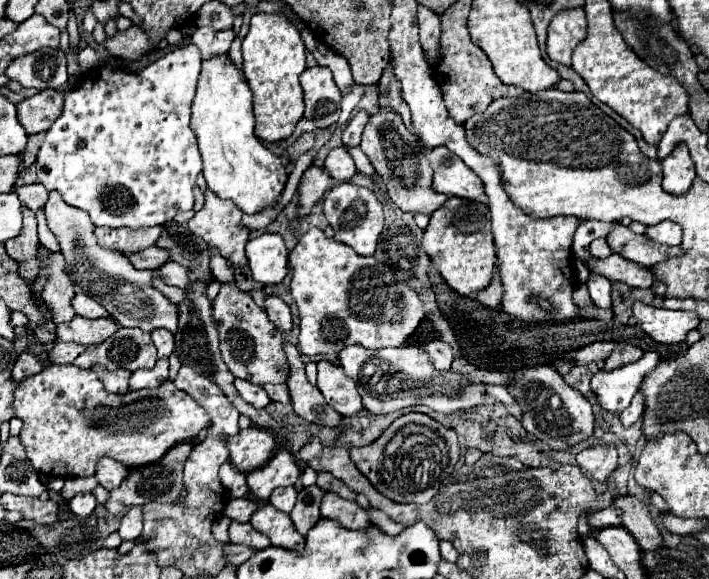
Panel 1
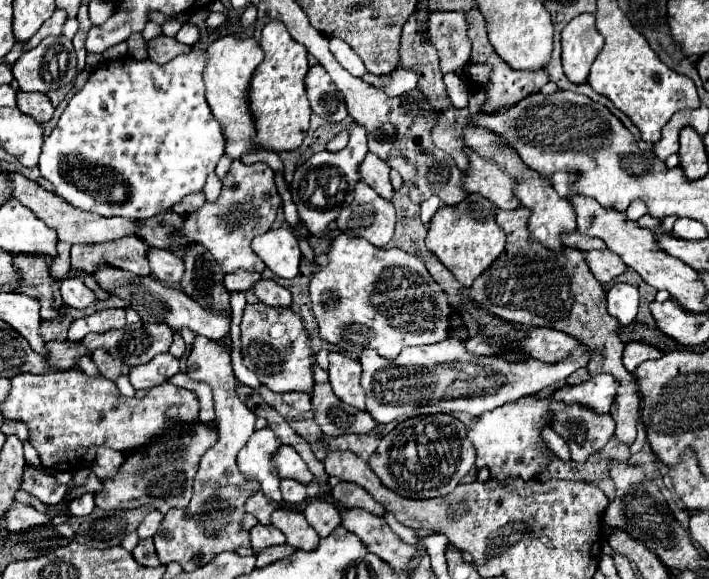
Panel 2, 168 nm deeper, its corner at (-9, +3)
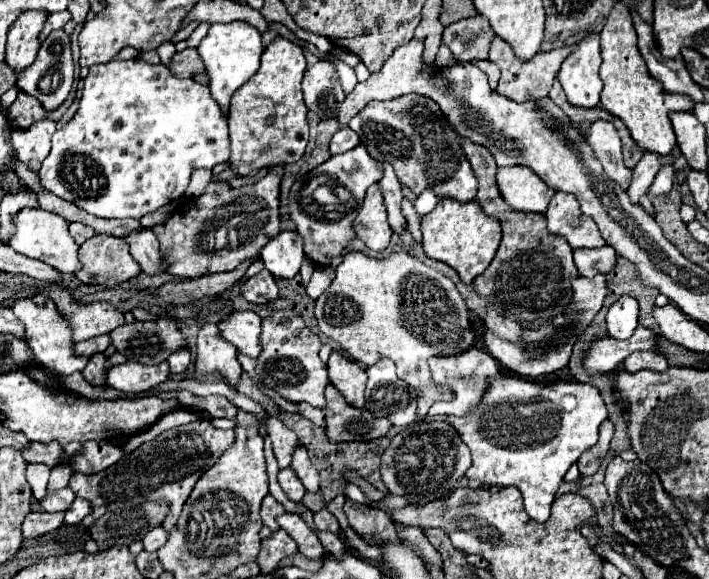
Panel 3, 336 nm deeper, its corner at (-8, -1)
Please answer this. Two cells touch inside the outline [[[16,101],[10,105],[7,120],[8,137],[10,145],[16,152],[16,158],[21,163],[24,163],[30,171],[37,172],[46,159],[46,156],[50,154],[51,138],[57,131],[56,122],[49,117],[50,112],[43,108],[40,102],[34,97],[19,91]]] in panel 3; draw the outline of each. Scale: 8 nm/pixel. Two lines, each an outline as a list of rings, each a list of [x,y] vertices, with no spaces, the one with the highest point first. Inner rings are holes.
[[[19,91],[17,96],[16,101],[9,107],[8,119],[20,129],[28,129],[33,123],[47,119],[50,115],[50,112],[31,95]]]
[[[47,119],[33,123],[28,129],[20,129],[11,120],[7,120],[10,145],[16,152],[16,158],[30,171],[37,172],[50,154],[51,138],[57,131],[56,122]]]

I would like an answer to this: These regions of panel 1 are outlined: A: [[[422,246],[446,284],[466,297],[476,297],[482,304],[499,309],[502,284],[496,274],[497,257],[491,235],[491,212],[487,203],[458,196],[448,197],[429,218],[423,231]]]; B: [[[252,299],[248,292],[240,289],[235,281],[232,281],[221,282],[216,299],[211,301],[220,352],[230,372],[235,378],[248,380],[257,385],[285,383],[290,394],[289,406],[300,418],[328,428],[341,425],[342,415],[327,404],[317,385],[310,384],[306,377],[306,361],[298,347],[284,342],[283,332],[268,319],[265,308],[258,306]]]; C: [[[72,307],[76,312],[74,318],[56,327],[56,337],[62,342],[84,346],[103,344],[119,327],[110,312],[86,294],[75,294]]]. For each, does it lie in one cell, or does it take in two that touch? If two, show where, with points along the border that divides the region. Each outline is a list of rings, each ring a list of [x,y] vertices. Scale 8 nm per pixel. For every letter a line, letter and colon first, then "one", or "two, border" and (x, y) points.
A: two, border (496, 274), (486, 286), (475, 296)
B: two, border (285, 342), (282, 345), (283, 354), (288, 365), (285, 383)
C: two, border (76, 315), (94, 318), (112, 319)

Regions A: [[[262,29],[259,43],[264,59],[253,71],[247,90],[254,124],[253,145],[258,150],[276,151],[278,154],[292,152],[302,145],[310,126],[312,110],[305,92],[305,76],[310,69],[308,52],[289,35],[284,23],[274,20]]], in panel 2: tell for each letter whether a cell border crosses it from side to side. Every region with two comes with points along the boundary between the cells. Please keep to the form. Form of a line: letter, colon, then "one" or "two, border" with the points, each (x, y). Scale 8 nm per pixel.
A: one

